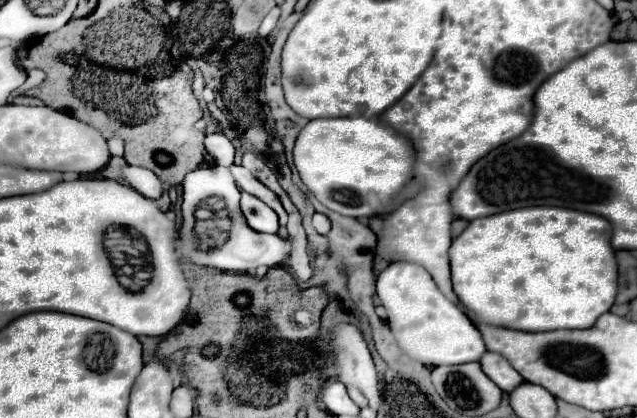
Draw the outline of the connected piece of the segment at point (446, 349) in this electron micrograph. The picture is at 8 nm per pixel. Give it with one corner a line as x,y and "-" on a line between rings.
391,262
377,278
377,296
389,312
387,324
405,354
425,366
475,362
487,350
479,330
435,286
431,274
415,262

